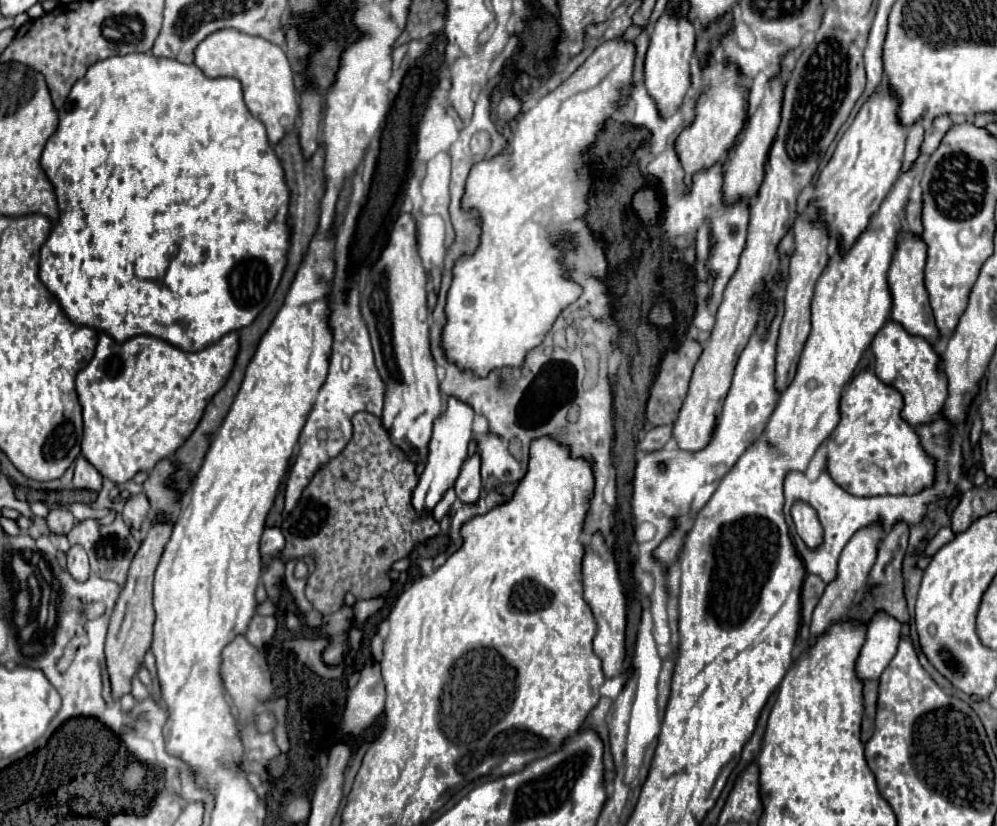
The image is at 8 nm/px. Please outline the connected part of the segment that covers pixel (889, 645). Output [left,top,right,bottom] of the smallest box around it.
[856,611,900,681]

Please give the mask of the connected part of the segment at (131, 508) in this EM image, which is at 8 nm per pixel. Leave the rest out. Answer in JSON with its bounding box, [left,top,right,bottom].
[122,493,150,529]

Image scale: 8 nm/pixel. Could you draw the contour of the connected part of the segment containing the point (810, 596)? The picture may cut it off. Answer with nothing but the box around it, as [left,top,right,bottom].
[802,575,826,625]

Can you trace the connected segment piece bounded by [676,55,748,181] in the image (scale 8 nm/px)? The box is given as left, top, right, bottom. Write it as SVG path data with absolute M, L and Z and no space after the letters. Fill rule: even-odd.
M710 55L708 65L702 69L702 75L708 77L710 87L700 95L696 103L696 121L684 129L676 141L676 151L682 165L686 167L686 181L690 181L694 171L710 167L734 147L748 115L748 89L742 87L742 75L738 73L736 65L716 63L716 59Z

